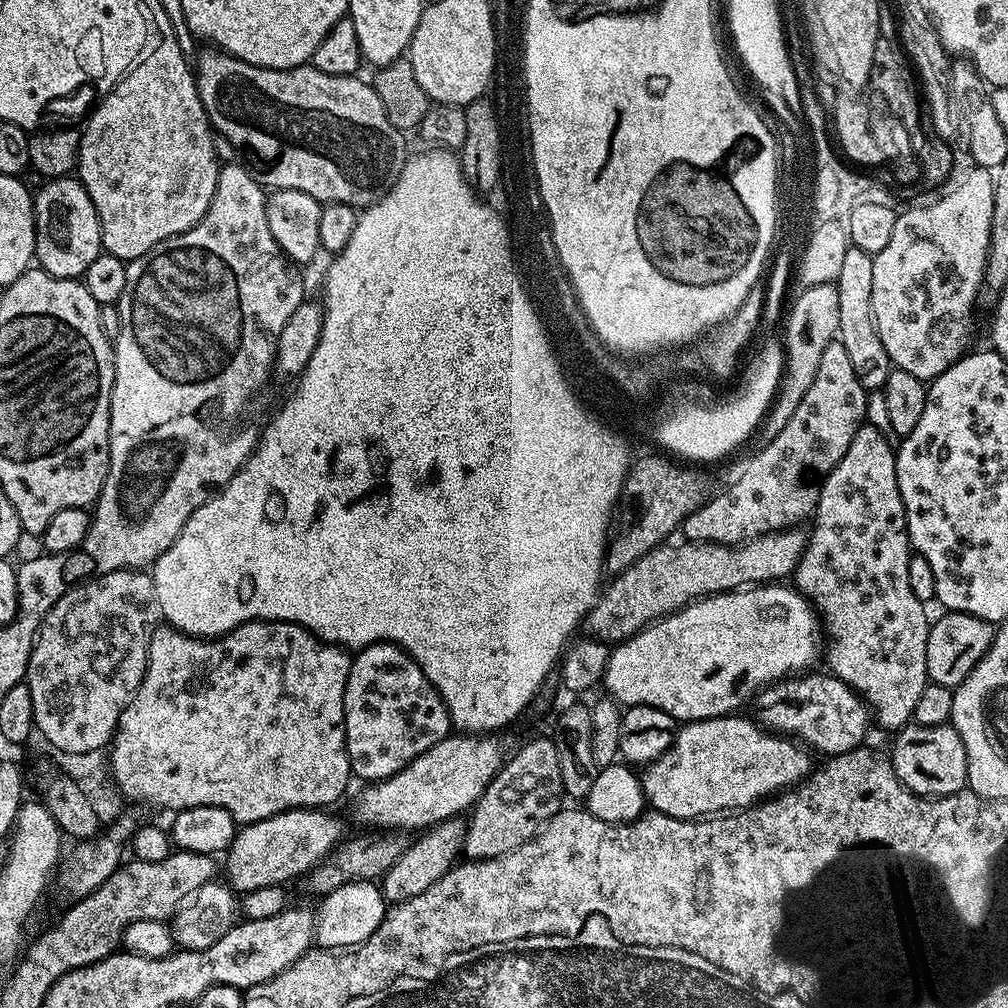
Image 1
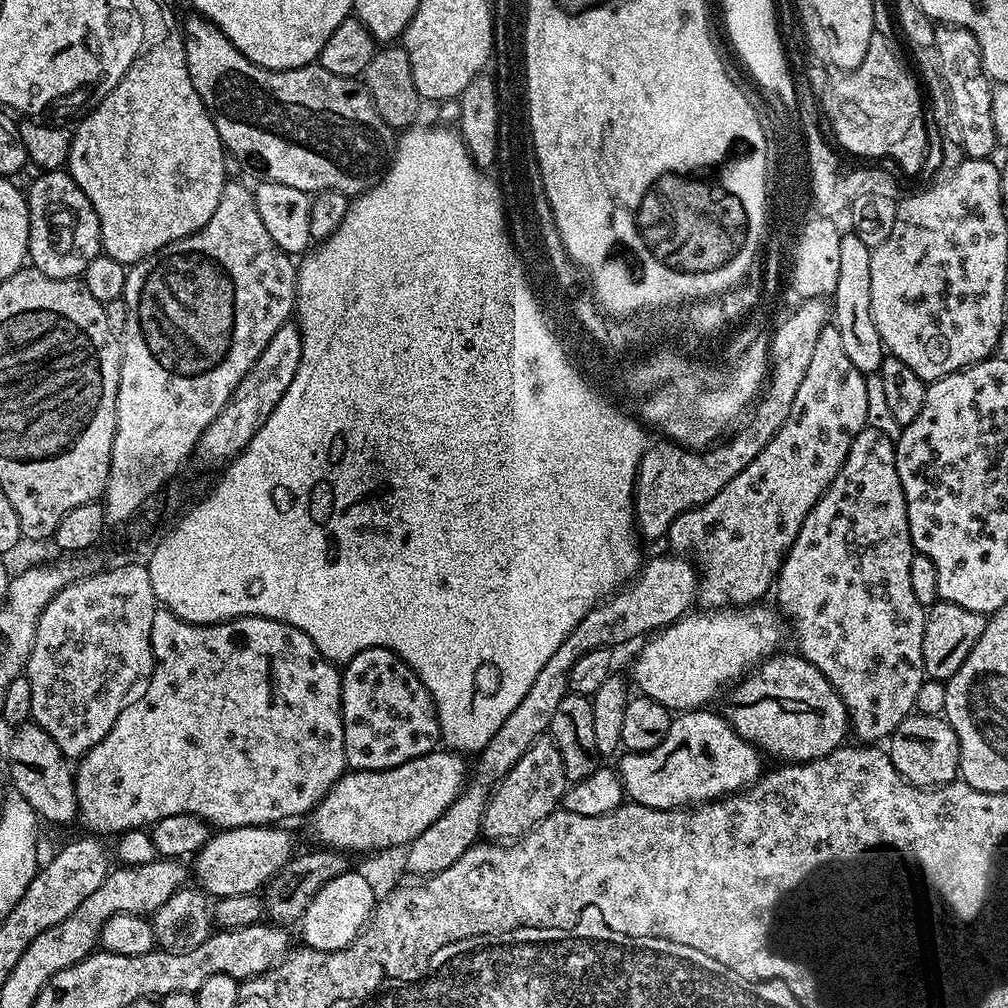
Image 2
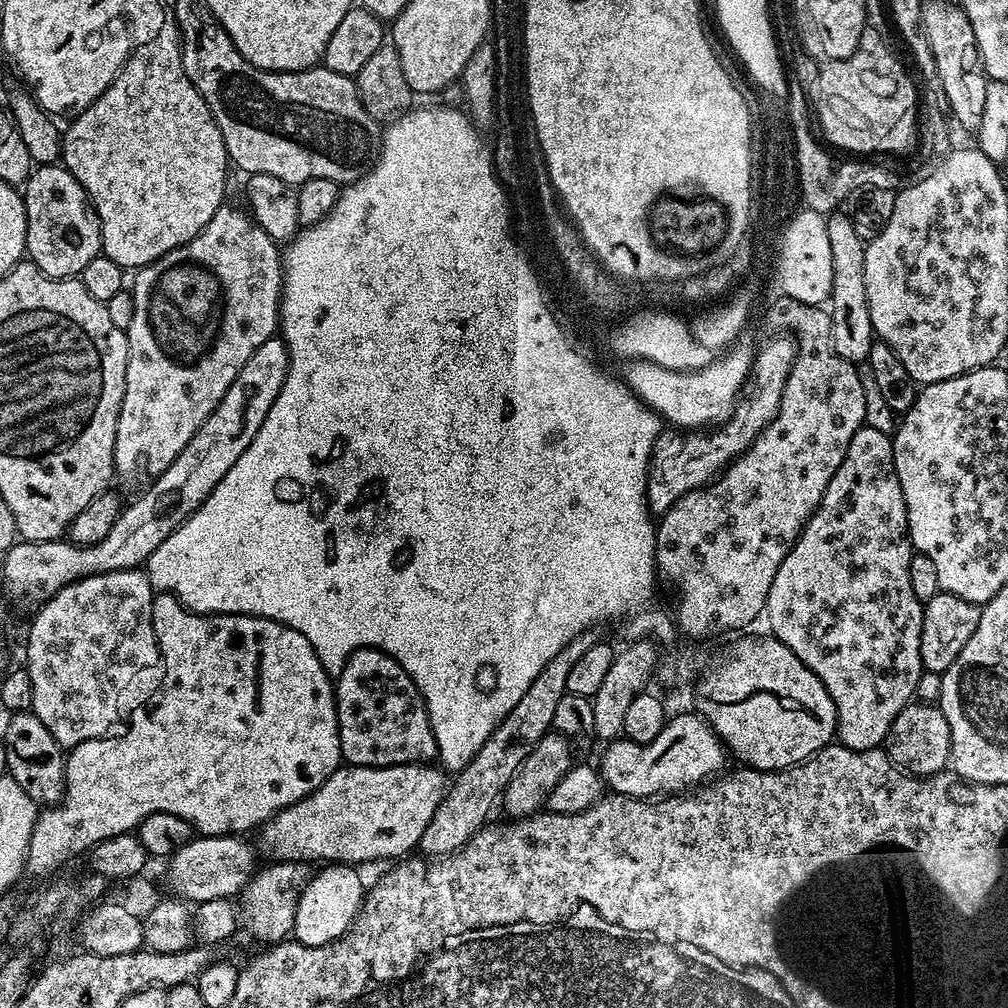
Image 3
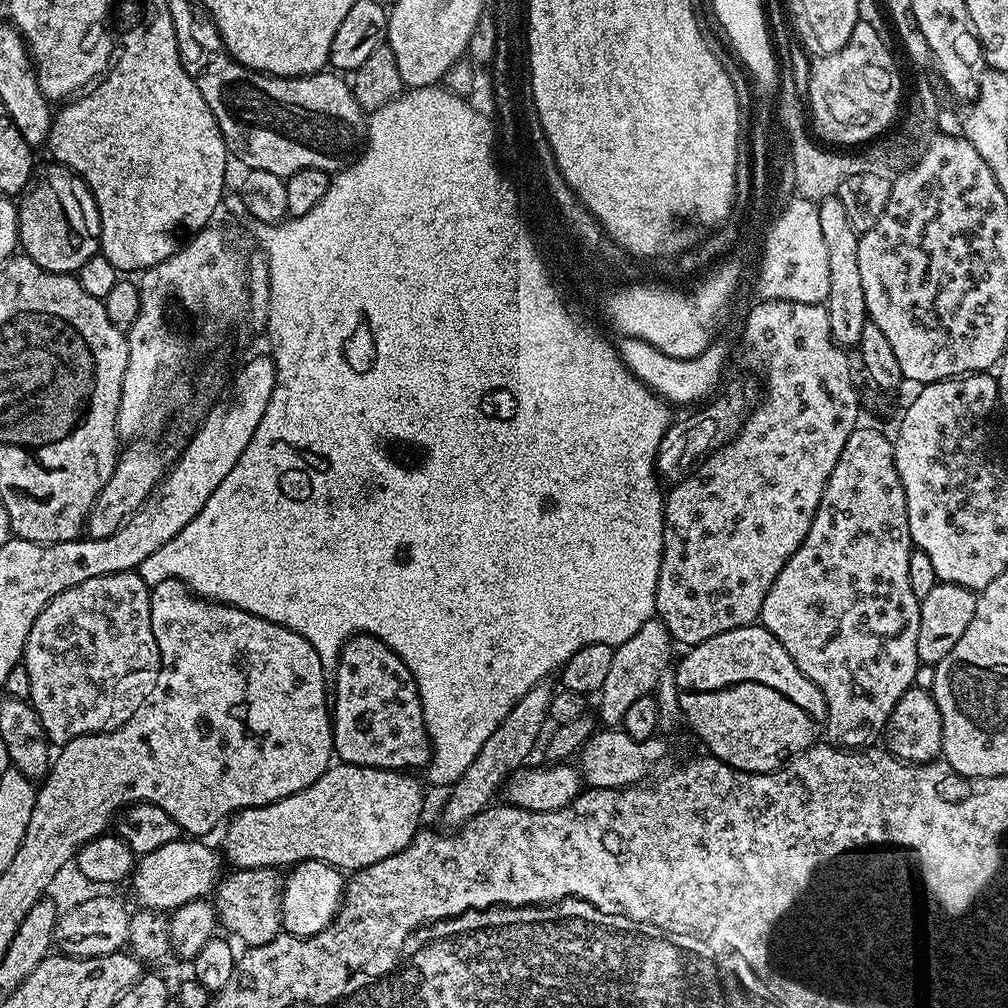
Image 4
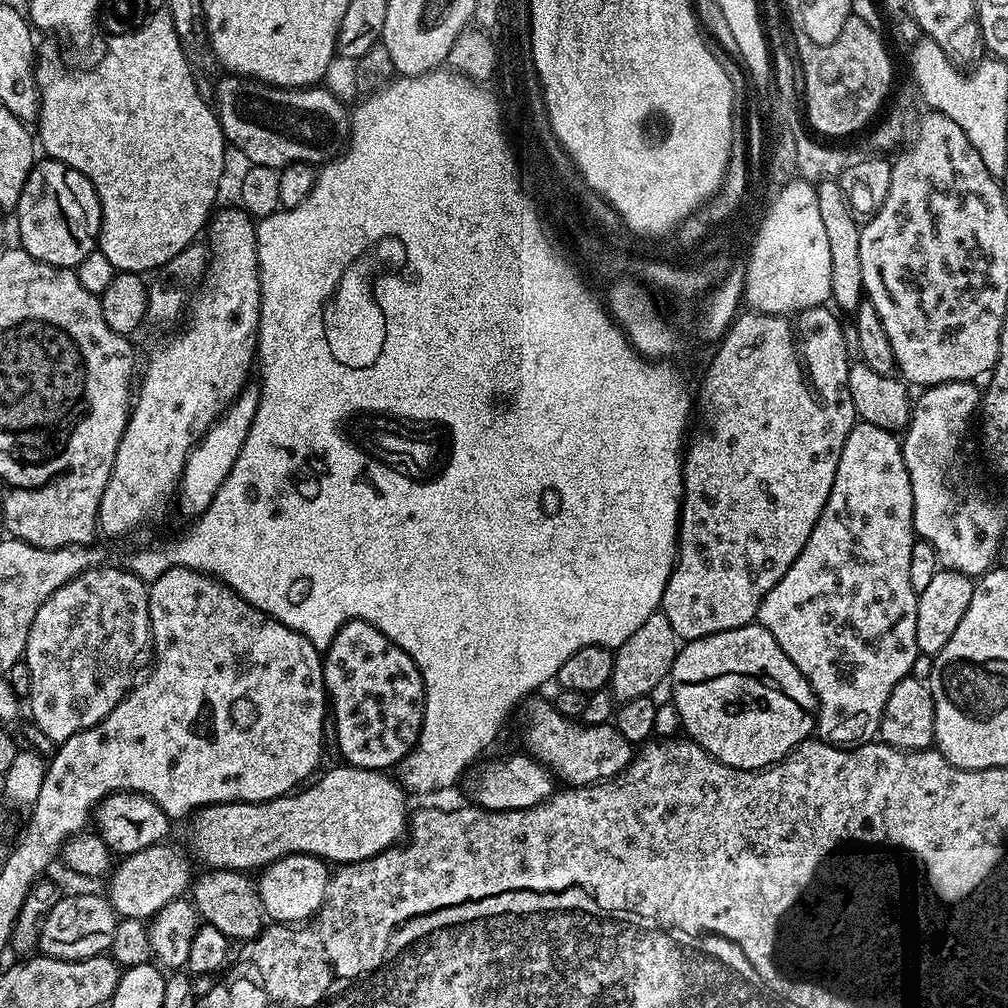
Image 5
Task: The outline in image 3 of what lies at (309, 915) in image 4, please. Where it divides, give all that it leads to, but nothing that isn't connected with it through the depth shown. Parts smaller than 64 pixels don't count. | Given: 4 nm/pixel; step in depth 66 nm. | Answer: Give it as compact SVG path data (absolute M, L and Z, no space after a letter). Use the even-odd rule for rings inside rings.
M329 863L315 873L298 898L298 910L292 927L295 939L308 948L333 944L351 928L360 913L366 895L366 884L360 881L355 867L350 864Z

